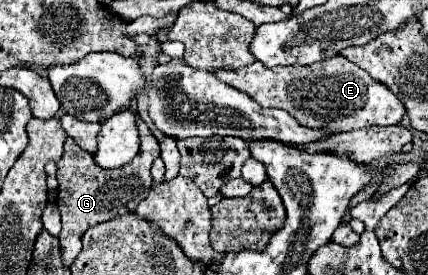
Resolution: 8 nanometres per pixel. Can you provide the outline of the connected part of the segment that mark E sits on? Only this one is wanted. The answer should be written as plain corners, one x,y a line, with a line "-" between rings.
342,55
306,67
264,67
260,61
254,61
242,69
214,71
214,75
222,83
248,93
260,107
288,111
304,127
324,127
342,133
372,125
398,125
406,113
402,101
386,85
374,81
364,69

